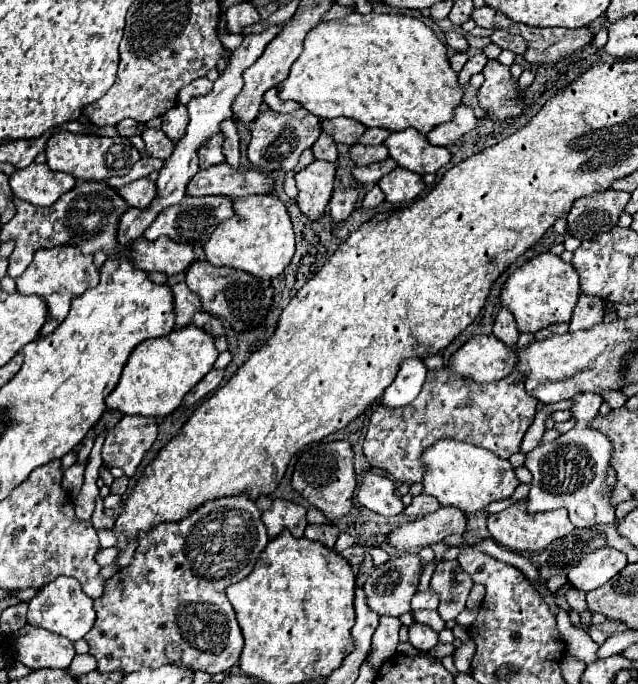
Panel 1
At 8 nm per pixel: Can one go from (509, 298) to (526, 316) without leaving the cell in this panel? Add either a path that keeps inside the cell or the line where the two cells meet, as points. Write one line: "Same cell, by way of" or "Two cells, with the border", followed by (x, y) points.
Same cell, by way of (512, 292)

